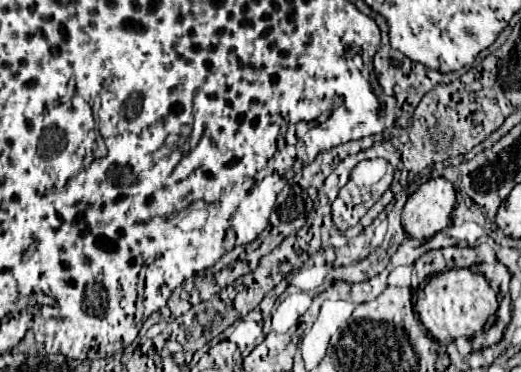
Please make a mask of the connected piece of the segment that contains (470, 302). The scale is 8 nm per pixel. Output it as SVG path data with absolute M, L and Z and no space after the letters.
M450 268L440 274L432 274L428 282L416 290L414 310L420 316L424 328L438 340L454 340L458 336L472 338L482 332L486 320L498 310L498 296L480 272L470 268Z

